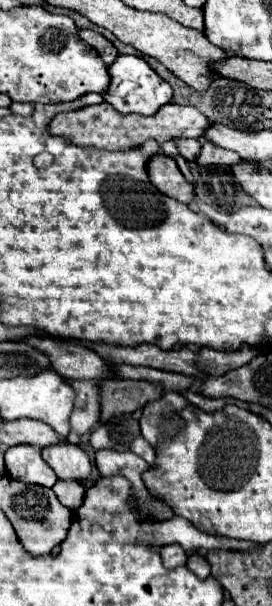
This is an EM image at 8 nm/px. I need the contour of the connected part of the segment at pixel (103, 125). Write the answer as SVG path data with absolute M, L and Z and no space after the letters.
M100 103L100 105L84 107L80 111L56 115L50 123L50 133L62 135L62 137L70 139L72 143L84 145L84 147L96 145L100 149L130 149L130 147L138 147L140 143L144 143L144 139L156 139L158 143L168 141L168 139L176 139L176 137L202 139L210 125L212 125L210 119L204 117L192 105L168 103L156 115L144 117L144 115L136 115L136 113L124 115L124 113L116 111L110 103Z

